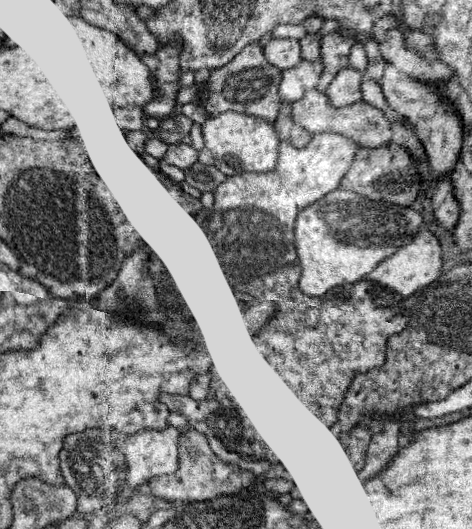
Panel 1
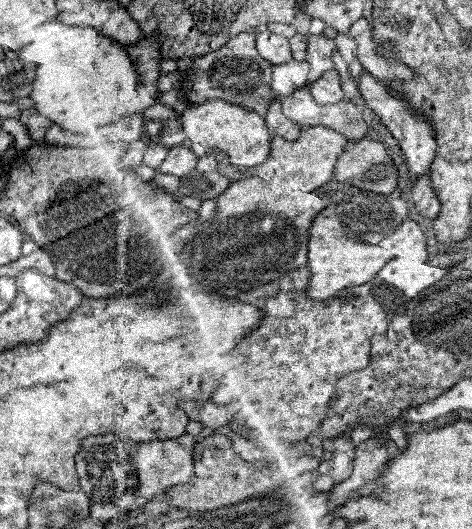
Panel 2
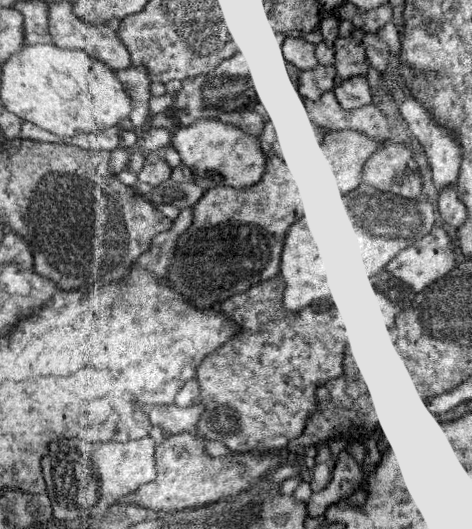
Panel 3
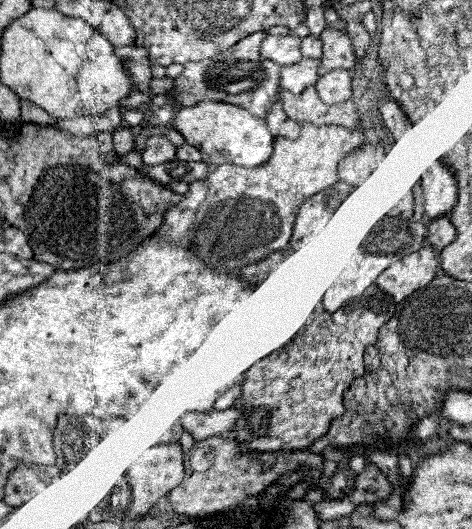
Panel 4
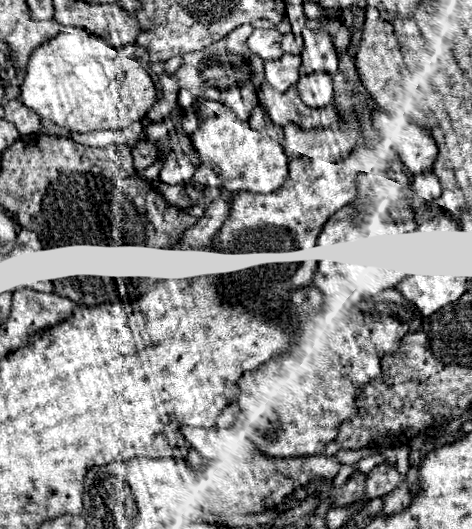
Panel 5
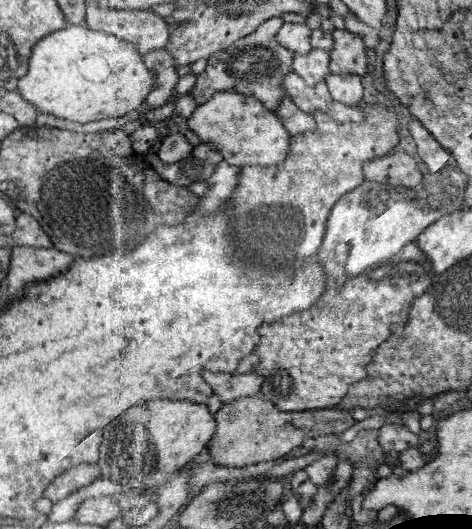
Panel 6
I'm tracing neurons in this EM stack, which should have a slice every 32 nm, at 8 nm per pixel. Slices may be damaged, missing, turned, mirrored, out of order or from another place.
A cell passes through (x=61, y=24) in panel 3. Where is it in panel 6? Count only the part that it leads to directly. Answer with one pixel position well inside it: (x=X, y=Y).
(x=147, y=33)

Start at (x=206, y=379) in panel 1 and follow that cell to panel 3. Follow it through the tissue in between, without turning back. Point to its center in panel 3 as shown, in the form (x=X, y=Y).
(x=190, y=393)

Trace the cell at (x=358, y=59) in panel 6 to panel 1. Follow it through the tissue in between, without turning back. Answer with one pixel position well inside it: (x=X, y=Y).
(x=337, y=45)

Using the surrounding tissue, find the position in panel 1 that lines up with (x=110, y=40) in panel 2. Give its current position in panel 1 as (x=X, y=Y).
(x=128, y=50)

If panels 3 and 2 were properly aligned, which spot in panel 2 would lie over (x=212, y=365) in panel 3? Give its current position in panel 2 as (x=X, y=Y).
(x=243, y=354)

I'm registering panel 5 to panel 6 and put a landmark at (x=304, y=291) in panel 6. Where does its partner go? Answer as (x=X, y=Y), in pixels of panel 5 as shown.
(x=283, y=335)

